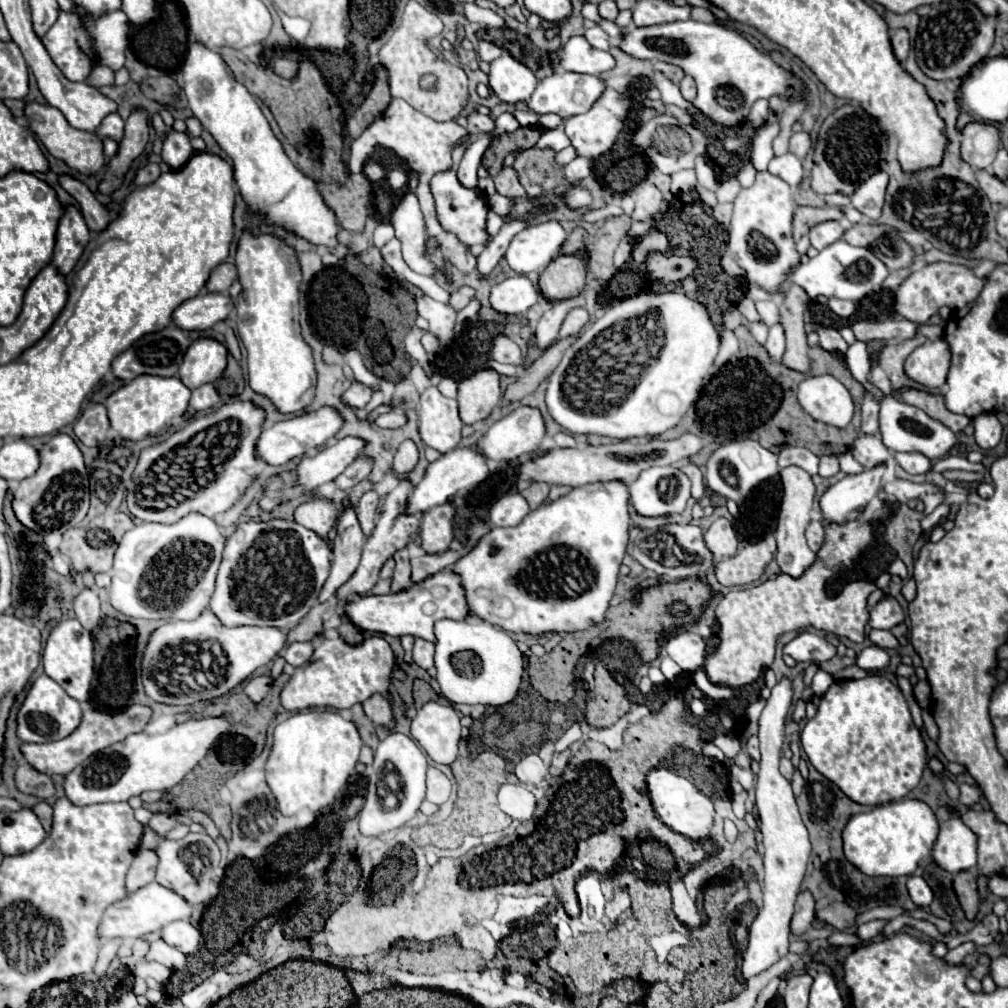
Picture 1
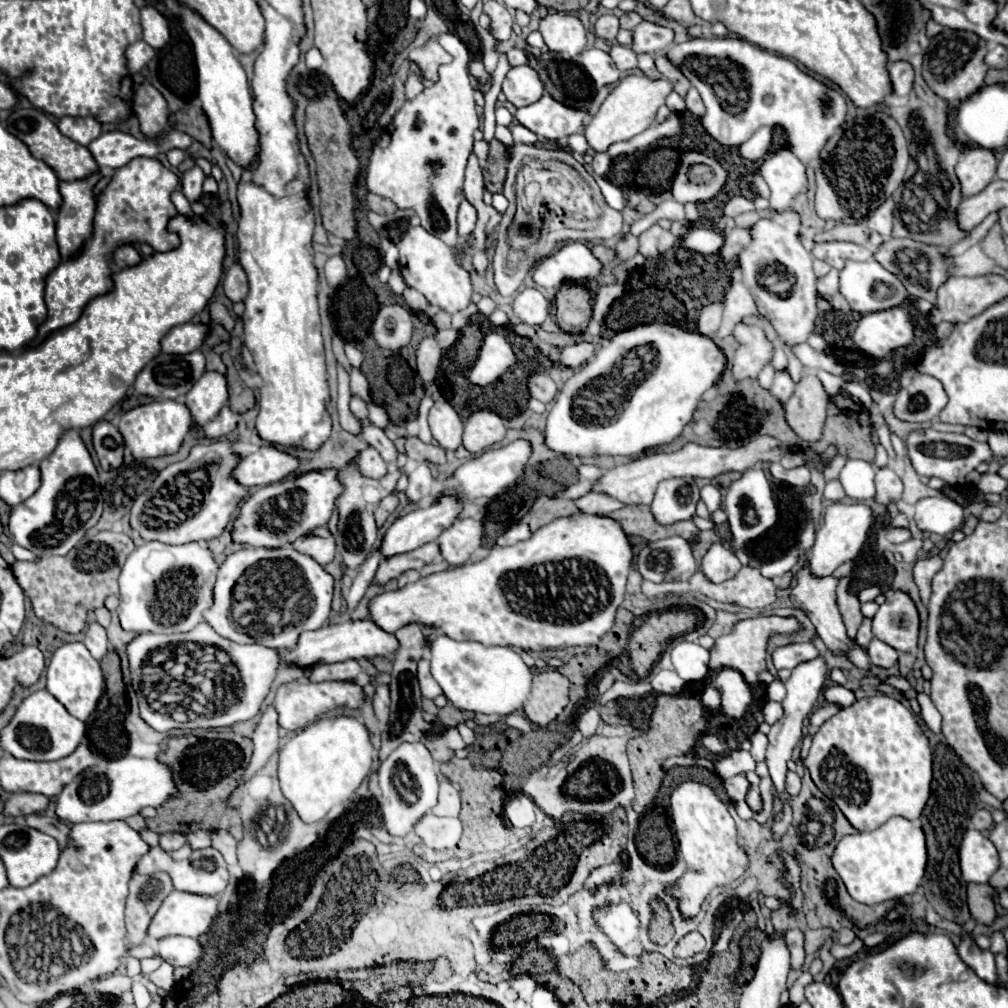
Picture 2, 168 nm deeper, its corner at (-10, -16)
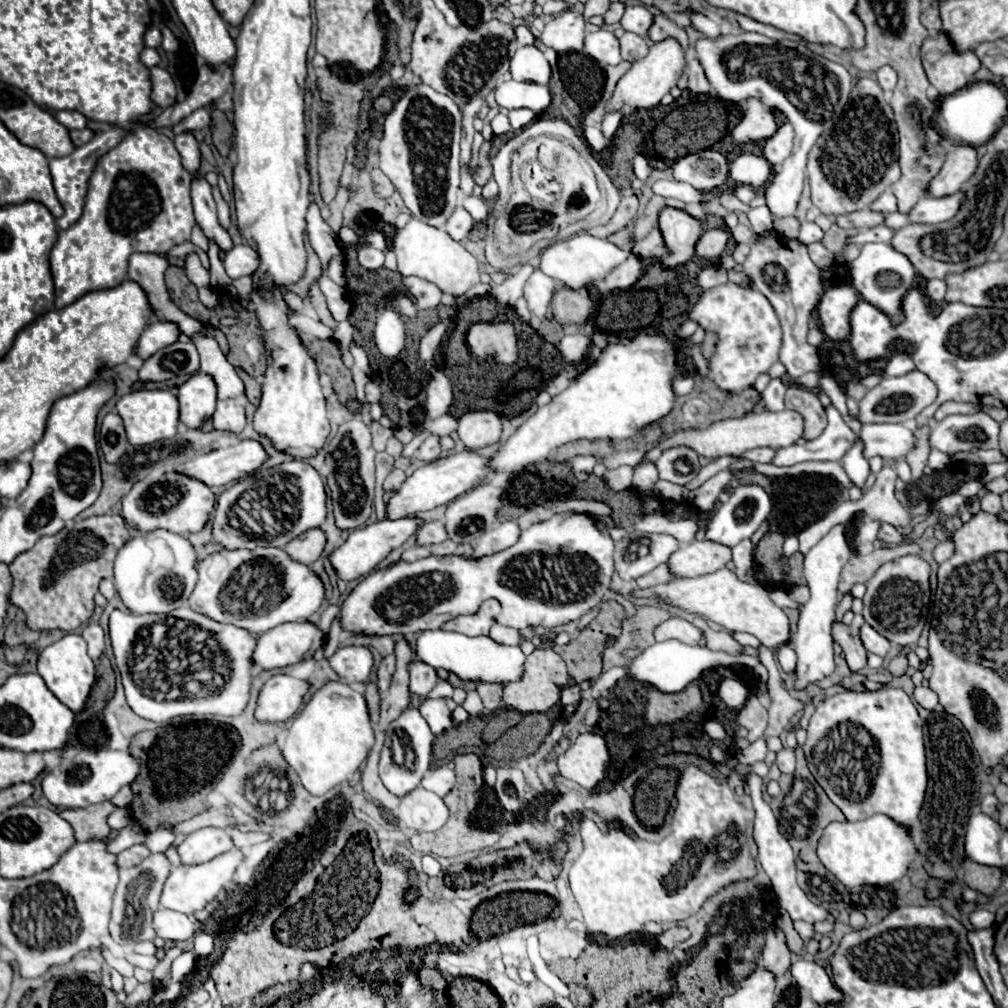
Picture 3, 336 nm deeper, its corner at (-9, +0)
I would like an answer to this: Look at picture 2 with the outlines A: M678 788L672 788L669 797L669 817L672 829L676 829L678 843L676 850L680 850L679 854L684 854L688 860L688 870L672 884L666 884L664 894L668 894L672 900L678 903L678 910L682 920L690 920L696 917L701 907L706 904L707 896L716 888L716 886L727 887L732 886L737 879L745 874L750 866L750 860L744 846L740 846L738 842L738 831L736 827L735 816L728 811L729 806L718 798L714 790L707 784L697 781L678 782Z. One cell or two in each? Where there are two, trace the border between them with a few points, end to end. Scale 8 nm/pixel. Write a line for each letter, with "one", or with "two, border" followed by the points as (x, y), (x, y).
A: one

